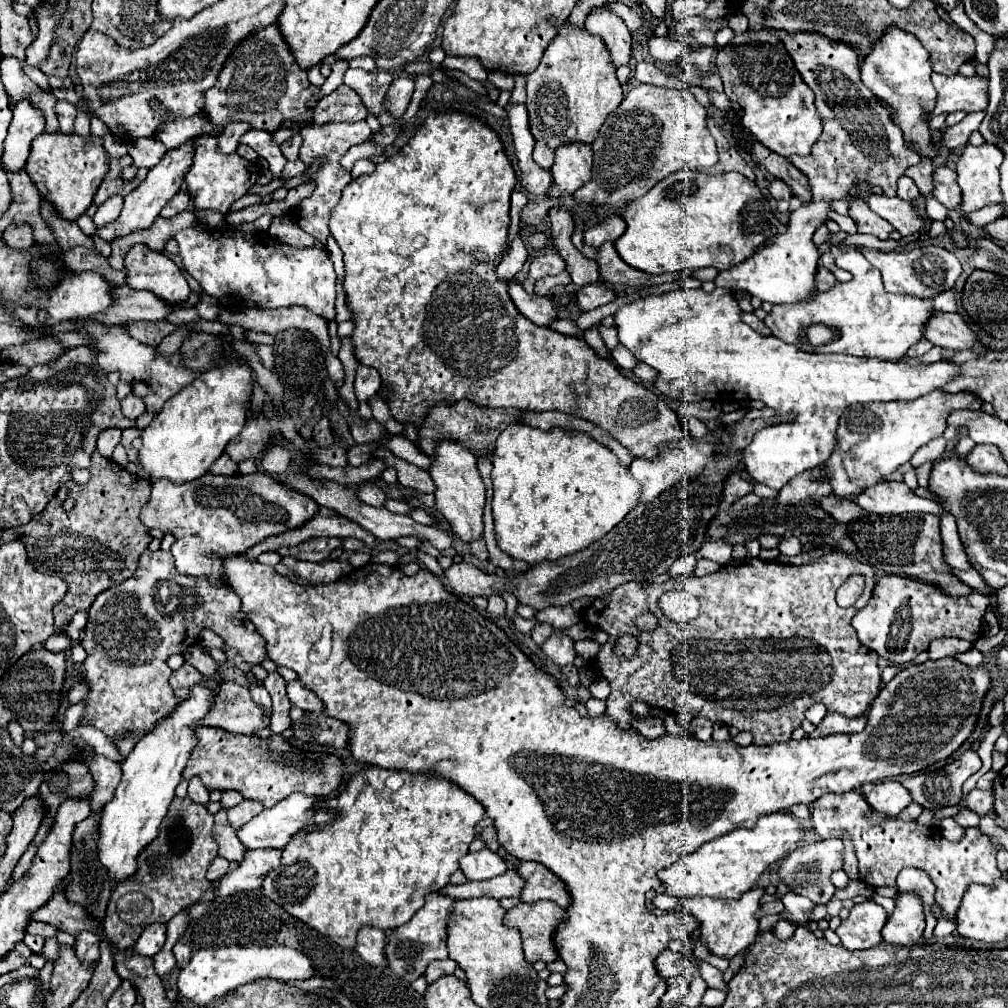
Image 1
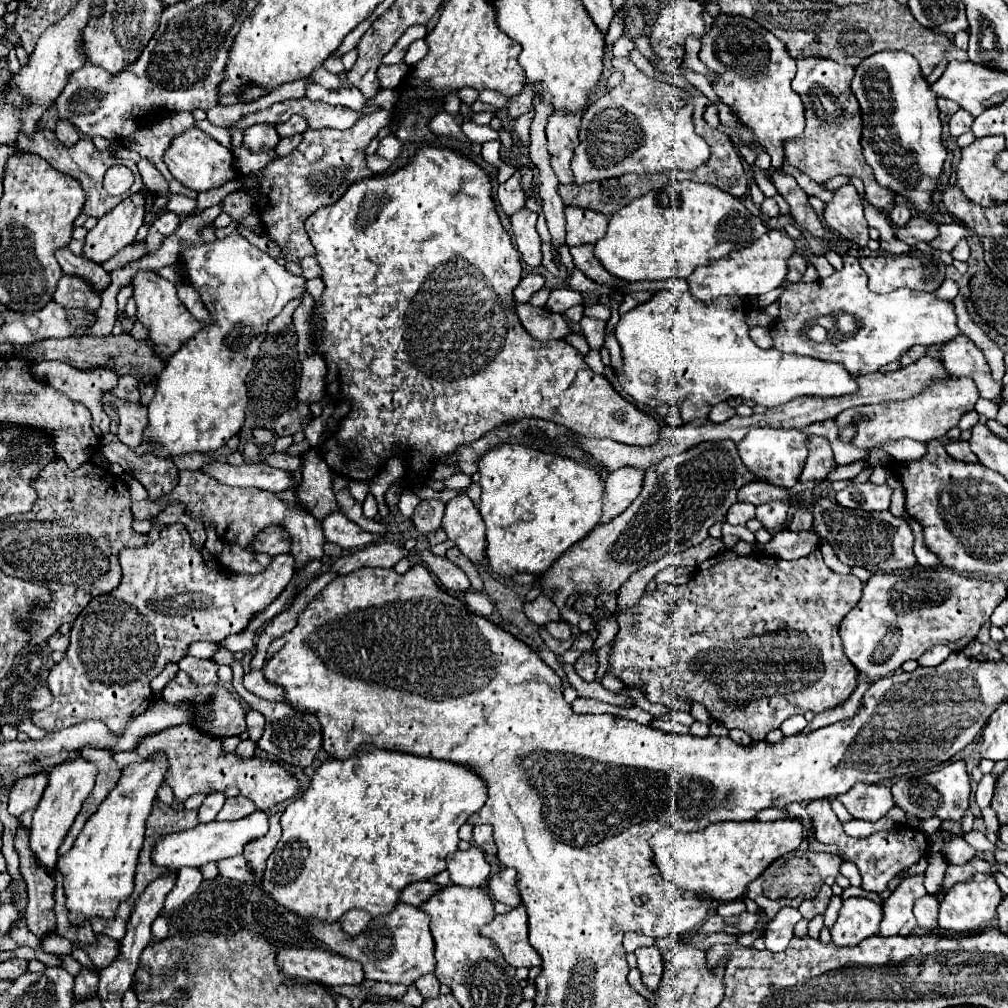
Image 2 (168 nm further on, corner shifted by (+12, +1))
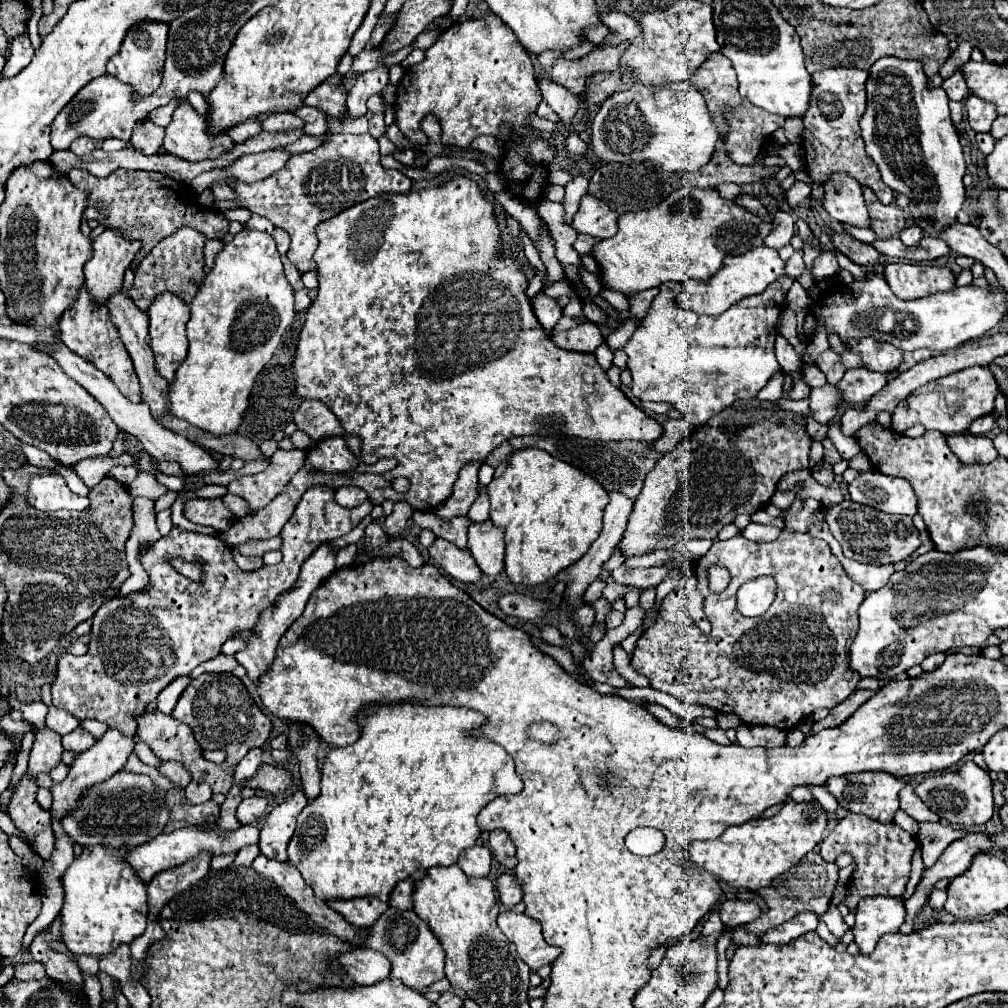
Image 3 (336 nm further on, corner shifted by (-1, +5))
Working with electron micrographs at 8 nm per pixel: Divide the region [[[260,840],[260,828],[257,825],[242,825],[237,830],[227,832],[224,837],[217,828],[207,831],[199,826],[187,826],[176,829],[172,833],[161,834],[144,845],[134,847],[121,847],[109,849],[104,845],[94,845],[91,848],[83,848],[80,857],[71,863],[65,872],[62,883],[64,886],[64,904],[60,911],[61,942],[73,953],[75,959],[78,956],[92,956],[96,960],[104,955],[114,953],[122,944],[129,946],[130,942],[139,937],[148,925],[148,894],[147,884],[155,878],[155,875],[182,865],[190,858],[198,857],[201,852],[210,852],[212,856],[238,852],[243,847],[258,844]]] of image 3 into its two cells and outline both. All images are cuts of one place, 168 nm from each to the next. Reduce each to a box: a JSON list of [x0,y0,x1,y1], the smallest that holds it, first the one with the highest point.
[[125,824,260,884],[60,844,149,960]]

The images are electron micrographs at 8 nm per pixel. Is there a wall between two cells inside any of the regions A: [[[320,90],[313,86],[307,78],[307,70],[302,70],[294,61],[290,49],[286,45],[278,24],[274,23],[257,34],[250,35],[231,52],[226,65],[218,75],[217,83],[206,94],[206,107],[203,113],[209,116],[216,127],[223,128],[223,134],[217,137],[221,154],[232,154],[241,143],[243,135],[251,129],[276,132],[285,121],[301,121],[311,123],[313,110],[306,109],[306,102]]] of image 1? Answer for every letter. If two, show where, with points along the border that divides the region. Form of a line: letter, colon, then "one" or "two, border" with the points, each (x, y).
A: two, border (251, 128), (246, 121), (232, 121), (223, 129)

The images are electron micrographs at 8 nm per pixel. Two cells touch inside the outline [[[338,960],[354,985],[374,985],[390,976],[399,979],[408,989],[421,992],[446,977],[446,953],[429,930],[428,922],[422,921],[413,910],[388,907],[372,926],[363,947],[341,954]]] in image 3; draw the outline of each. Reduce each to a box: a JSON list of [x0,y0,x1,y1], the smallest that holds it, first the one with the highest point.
[[364,907,446,992],[338,945,391,985]]

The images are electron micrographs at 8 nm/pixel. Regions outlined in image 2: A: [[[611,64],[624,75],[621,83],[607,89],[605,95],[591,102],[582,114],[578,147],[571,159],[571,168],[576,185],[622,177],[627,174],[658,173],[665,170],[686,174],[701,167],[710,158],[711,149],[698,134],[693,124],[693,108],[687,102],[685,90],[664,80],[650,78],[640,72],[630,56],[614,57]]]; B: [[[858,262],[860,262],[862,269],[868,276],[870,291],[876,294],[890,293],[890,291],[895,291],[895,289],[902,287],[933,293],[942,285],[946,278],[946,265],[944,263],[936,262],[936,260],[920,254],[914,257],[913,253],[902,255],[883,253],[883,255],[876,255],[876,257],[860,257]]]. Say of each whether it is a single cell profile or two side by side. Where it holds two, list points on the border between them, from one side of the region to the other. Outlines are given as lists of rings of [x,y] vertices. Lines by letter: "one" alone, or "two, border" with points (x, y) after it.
A: one
B: one

